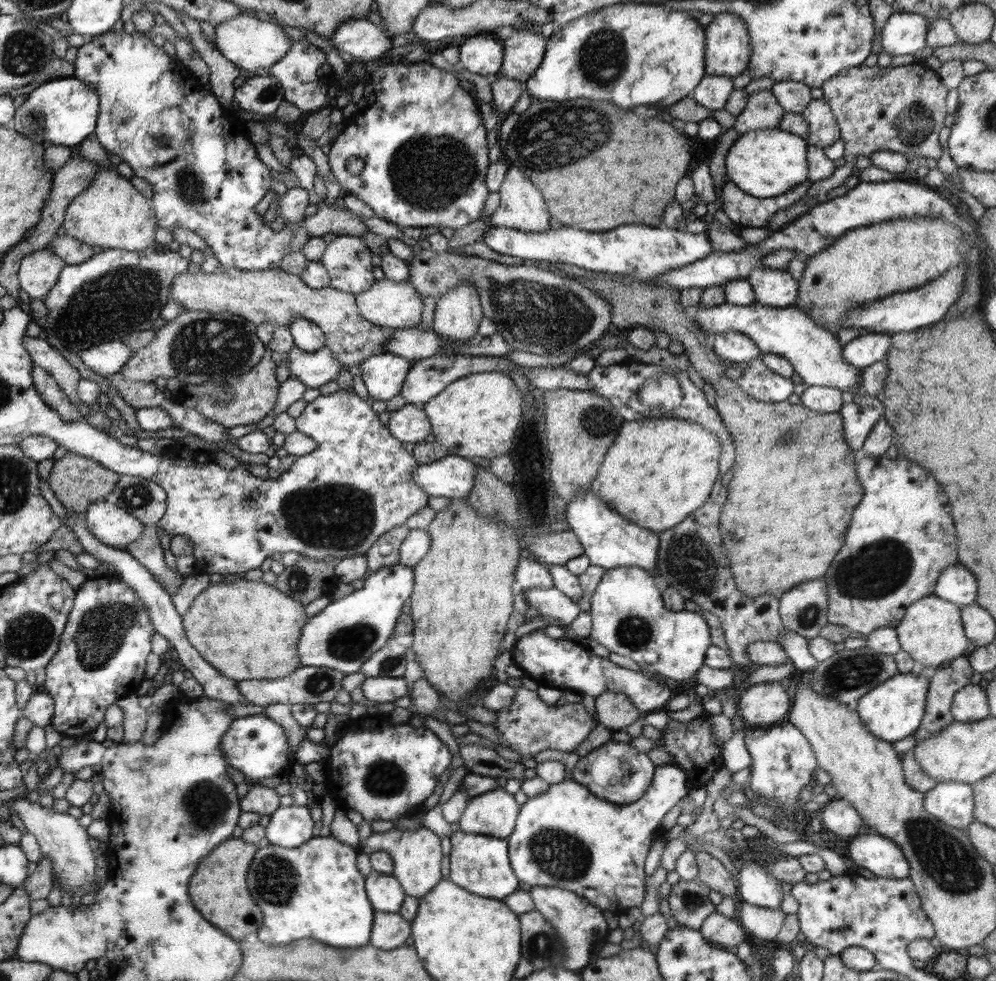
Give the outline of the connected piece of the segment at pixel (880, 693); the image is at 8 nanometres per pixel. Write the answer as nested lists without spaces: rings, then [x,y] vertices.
[[[930,672],[898,673],[880,686],[867,692],[858,701],[855,712],[870,734],[890,743],[904,740],[920,727],[925,714],[927,692],[929,691]]]

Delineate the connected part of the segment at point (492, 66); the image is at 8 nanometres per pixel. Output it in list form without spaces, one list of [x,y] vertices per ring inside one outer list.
[[[494,33],[476,34],[458,44],[457,57],[464,69],[474,74],[498,74],[504,64],[504,45]]]

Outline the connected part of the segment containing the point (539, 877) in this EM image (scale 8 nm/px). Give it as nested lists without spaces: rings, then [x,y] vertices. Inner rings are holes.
[[[671,764],[657,766],[651,786],[648,787],[648,790],[642,795],[642,798],[639,798],[636,802],[625,805],[608,802],[606,799],[592,794],[592,792],[586,788],[586,785],[571,781],[570,779],[559,782],[558,784],[551,784],[546,792],[538,796],[528,797],[527,801],[522,805],[522,818],[518,818],[518,830],[513,830],[514,834],[510,835],[510,838],[506,840],[506,842],[509,843],[509,858],[512,860],[513,869],[522,882],[526,882],[526,884],[530,884],[532,887],[558,887],[574,891],[576,894],[581,895],[582,898],[589,899],[589,901],[601,911],[610,910],[613,913],[622,913],[629,908],[634,908],[634,906],[639,907],[646,894],[645,880],[647,874],[645,873],[645,860],[653,840],[659,833],[658,828],[660,823],[665,817],[665,814],[688,795],[690,788],[692,788],[692,786],[686,780],[686,772],[682,771],[680,767]]]

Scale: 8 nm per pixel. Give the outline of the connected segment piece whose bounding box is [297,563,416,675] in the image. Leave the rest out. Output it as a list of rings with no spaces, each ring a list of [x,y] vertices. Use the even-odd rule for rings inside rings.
[[[395,564],[379,571],[373,571],[362,588],[355,589],[352,593],[340,599],[332,599],[328,606],[305,624],[301,632],[301,640],[298,647],[302,666],[326,667],[339,670],[346,675],[360,672],[366,661],[384,649],[388,640],[394,637],[398,617],[402,613],[402,606],[406,600],[413,596],[413,589],[416,587],[416,575],[413,567]]]

